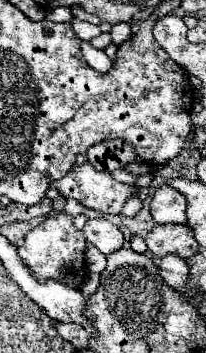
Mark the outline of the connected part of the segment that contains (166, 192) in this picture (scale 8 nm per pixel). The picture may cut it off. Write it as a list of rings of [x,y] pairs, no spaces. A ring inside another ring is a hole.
[[[162,185],[156,189],[150,201],[150,213],[156,223],[180,223],[186,225],[186,197],[178,193],[170,185]]]

